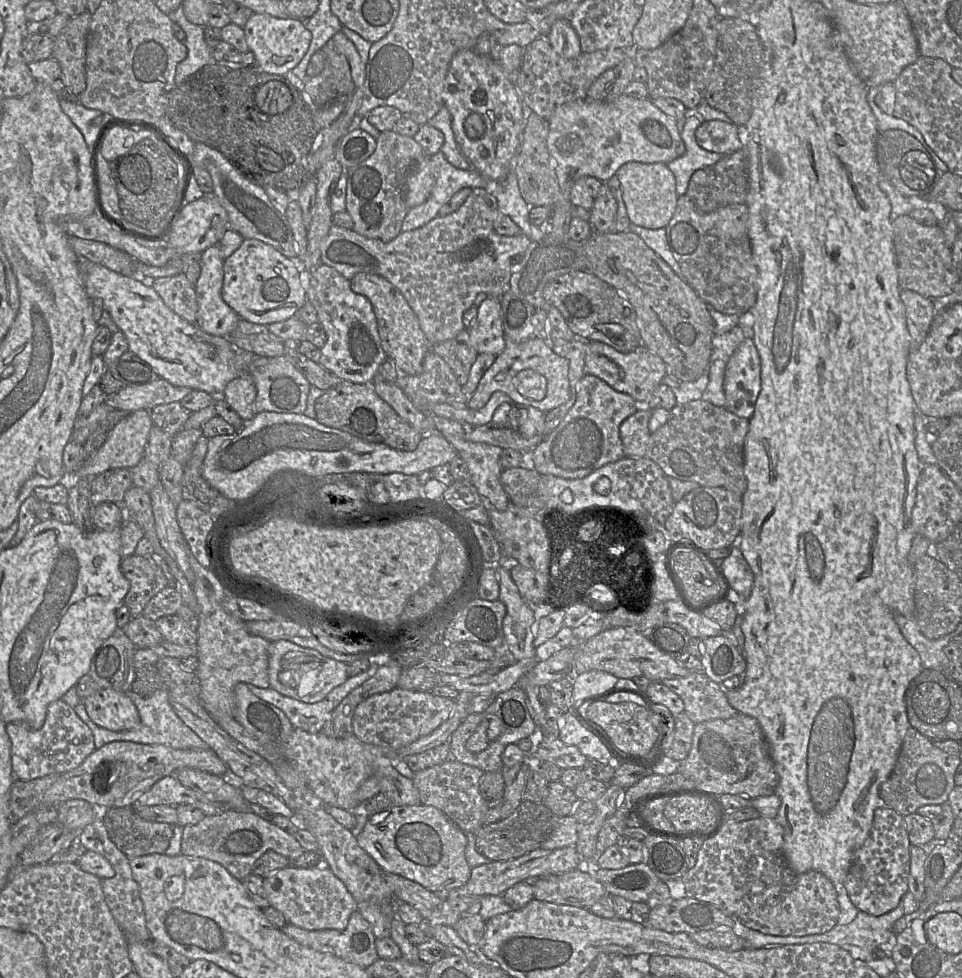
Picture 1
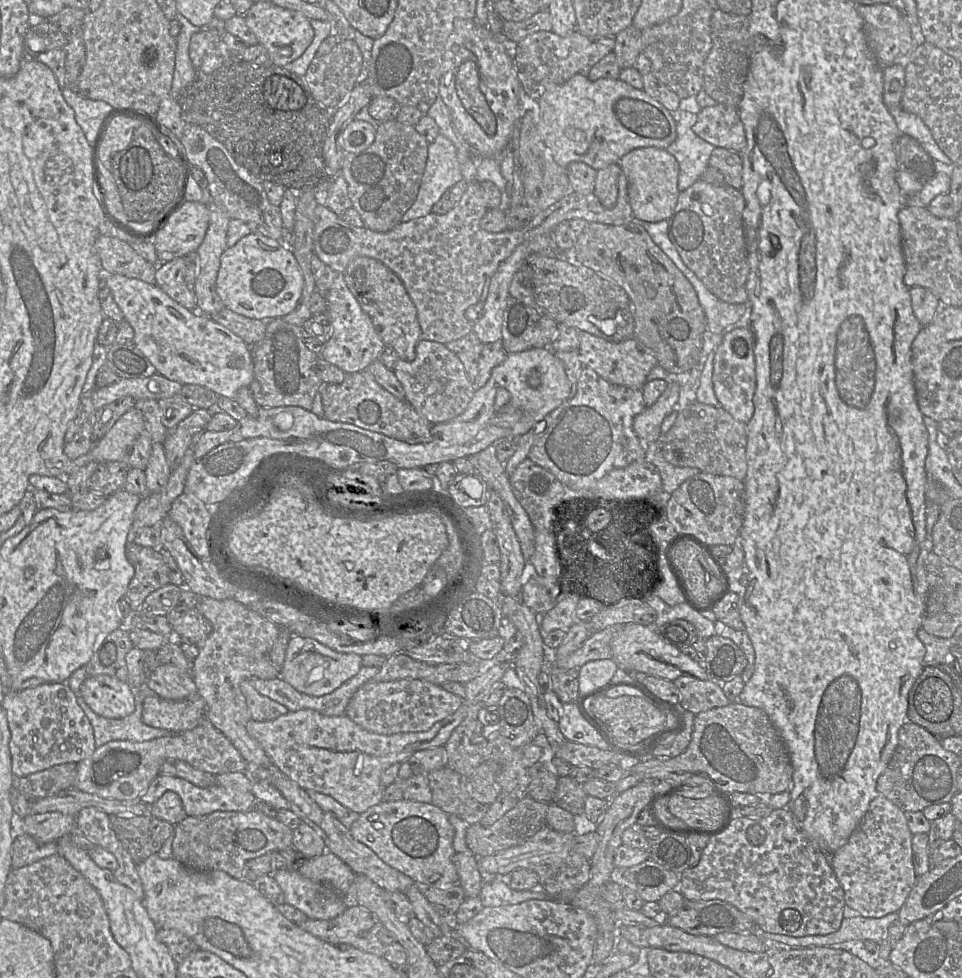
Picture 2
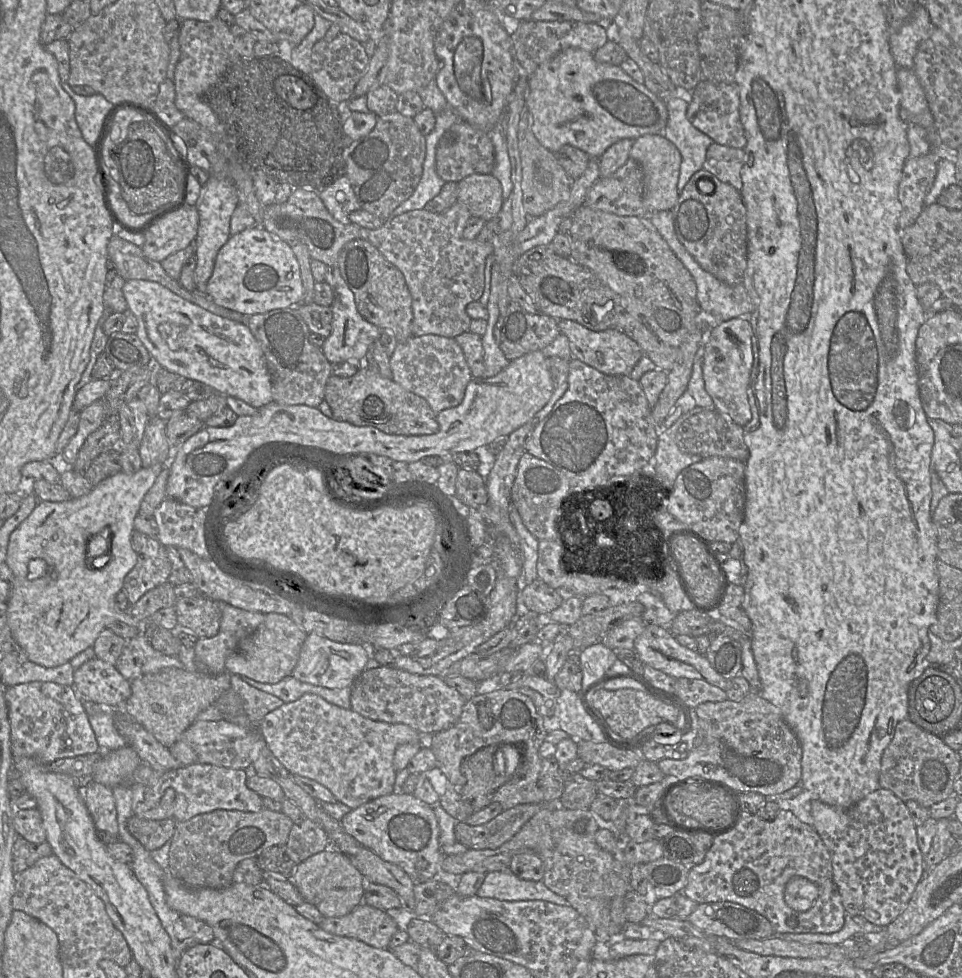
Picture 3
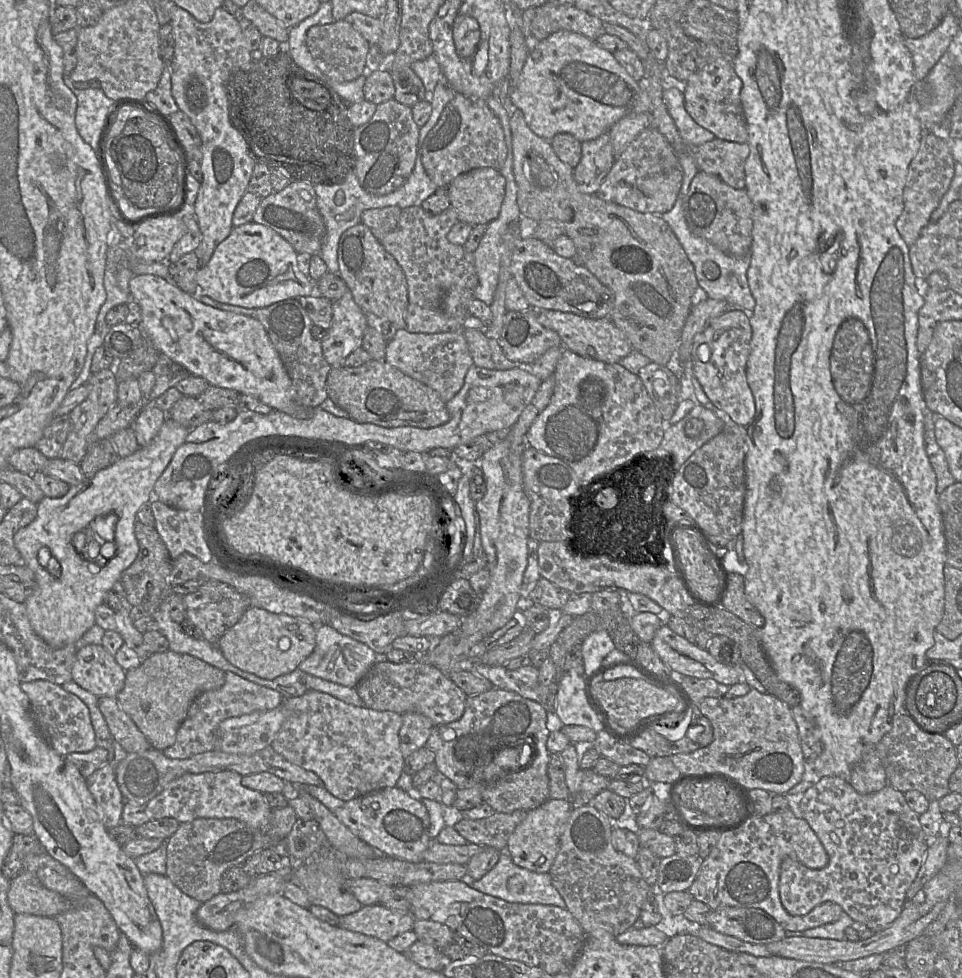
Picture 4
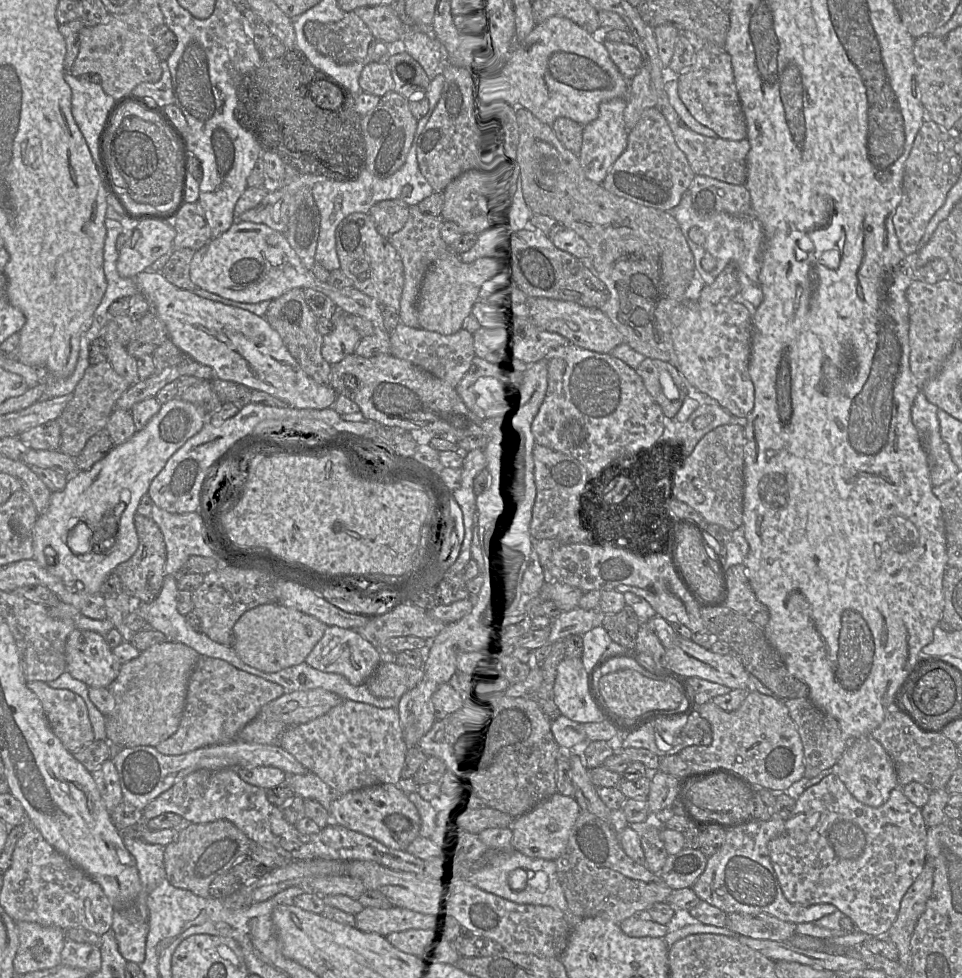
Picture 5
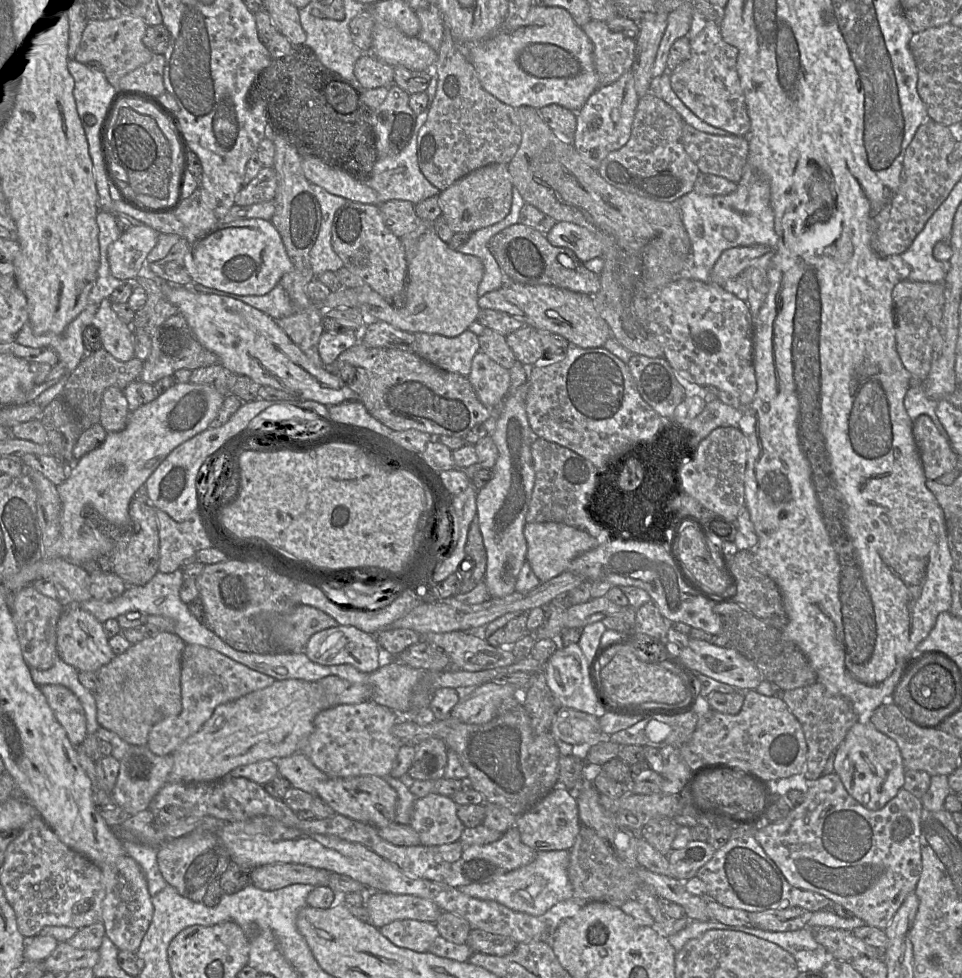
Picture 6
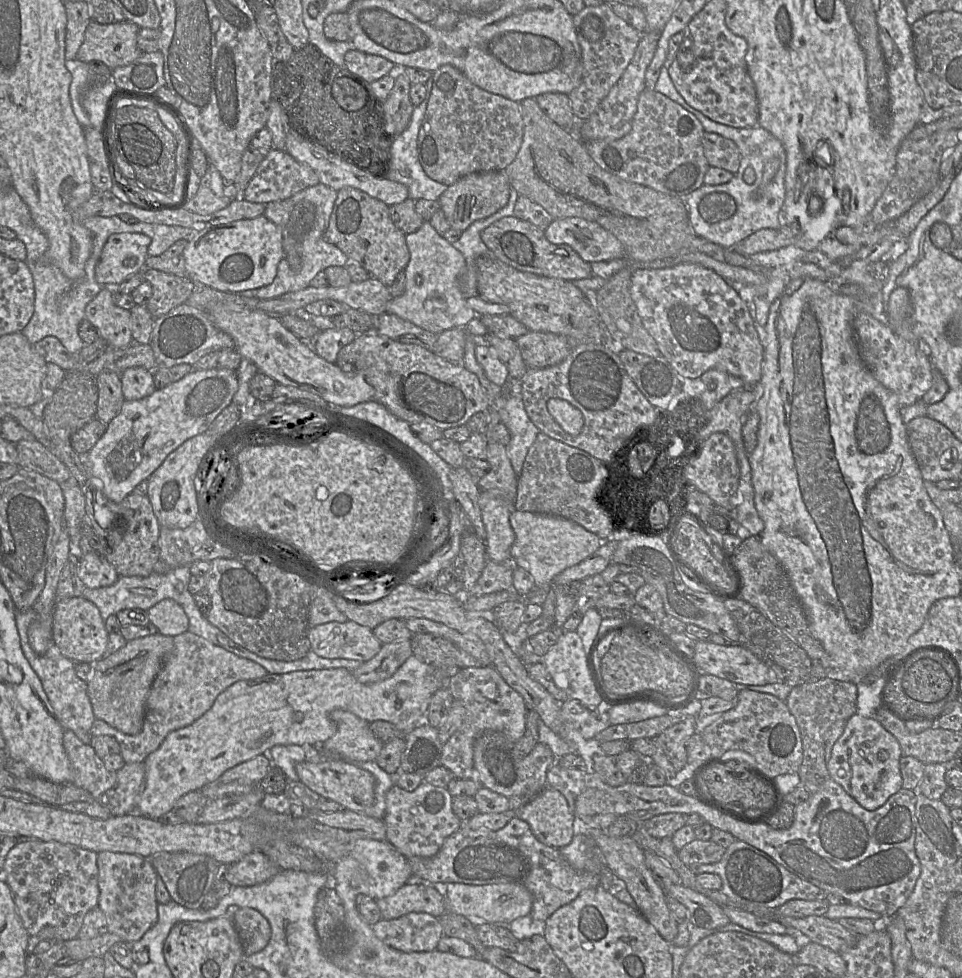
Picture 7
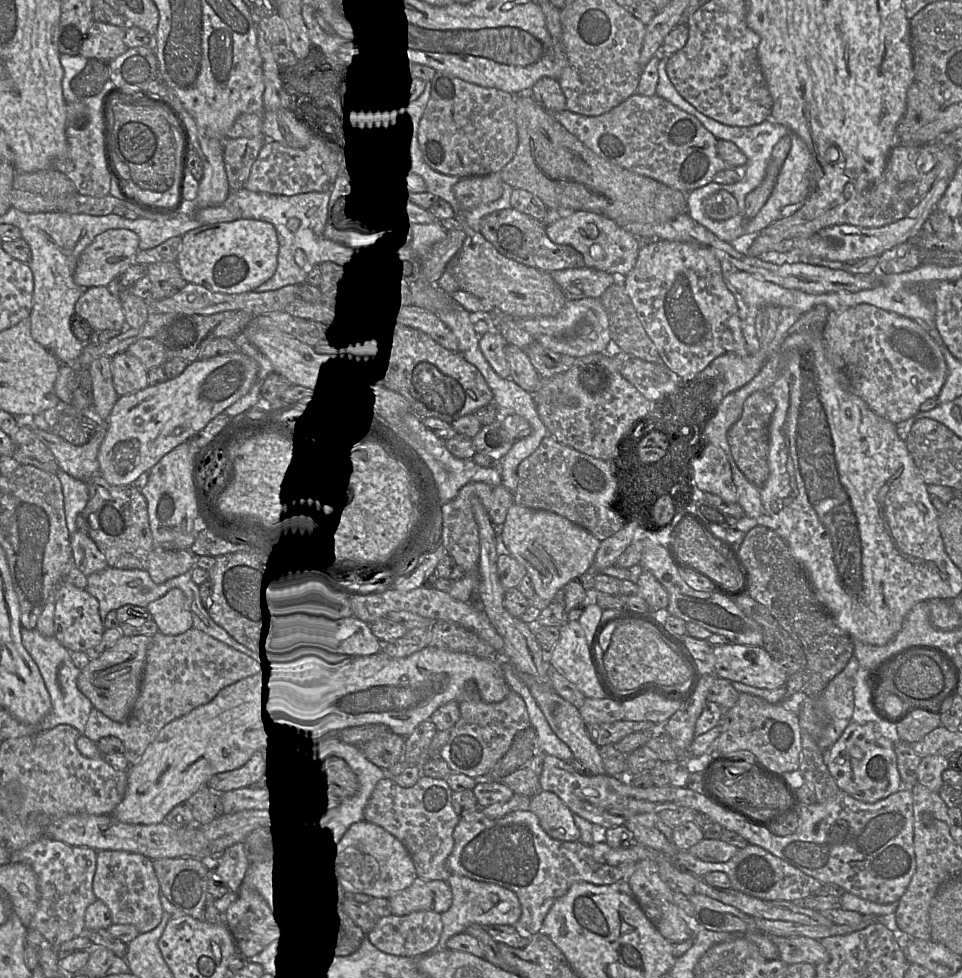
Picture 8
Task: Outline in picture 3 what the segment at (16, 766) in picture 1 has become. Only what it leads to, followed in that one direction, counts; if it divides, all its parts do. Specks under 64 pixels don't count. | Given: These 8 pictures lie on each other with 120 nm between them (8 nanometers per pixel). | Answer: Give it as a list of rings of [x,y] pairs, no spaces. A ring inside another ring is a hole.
[[[33,681],[7,687],[5,700],[11,726],[11,751],[15,758],[32,757],[43,764],[99,751],[88,714],[74,689],[54,682]]]

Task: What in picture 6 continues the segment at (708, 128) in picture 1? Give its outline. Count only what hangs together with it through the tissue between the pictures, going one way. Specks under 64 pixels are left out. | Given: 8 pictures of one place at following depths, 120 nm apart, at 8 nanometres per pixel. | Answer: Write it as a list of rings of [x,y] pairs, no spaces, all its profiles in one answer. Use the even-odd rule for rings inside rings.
[[[706,21],[703,30],[690,40],[690,46],[690,57],[669,71],[673,91],[704,122],[748,137],[750,119],[736,69],[738,50],[723,40],[715,21]]]

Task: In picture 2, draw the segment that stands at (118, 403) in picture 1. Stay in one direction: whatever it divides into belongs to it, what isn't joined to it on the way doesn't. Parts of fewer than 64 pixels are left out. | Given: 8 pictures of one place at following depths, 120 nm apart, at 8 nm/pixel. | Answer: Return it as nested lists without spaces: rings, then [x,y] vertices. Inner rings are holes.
[[[156,373],[144,378],[120,378],[117,382],[92,392],[95,410],[122,397],[130,396],[136,401],[161,400],[180,394],[183,384]]]

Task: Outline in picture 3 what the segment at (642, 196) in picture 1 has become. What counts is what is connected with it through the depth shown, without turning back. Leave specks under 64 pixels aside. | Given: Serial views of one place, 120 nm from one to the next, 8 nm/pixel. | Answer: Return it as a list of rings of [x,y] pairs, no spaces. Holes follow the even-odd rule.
[[[647,134],[635,139],[629,158],[636,160],[644,171],[643,204],[649,212],[672,210],[679,192],[677,189],[681,156],[675,145],[661,134]]]

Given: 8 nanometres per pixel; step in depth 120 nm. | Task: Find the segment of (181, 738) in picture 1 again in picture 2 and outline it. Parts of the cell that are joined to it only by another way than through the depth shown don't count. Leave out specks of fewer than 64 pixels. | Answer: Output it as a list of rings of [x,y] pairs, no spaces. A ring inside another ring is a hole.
[[[147,685],[134,688],[135,710],[127,717],[120,719],[104,718],[96,714],[78,696],[77,703],[89,719],[93,732],[96,748],[110,741],[146,742],[157,738],[173,735],[174,733],[161,728],[150,727],[142,721],[143,702],[148,695],[156,694]]]

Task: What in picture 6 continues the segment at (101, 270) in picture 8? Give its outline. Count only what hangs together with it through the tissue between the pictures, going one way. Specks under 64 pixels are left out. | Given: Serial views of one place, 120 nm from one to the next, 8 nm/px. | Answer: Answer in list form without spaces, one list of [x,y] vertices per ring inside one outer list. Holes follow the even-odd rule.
[[[131,226],[108,248],[111,274],[122,281],[134,281],[142,268],[147,269],[147,256],[160,233],[148,226]]]

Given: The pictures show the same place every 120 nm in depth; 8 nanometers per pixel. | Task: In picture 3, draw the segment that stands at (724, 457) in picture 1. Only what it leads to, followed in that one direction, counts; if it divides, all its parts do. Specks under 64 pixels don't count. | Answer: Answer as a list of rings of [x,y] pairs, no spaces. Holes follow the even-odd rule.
[[[714,404],[713,406],[696,406],[691,411],[692,416],[682,423],[676,434],[676,443],[682,452],[698,454],[703,458],[721,456],[746,463],[749,449],[744,441],[742,426],[719,413]]]

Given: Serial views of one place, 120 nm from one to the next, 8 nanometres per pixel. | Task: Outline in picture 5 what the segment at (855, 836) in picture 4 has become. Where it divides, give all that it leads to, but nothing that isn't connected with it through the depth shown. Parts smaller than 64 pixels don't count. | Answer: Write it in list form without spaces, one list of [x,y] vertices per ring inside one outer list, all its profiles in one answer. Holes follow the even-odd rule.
[[[830,773],[818,784],[808,787],[799,796],[793,811],[785,820],[784,832],[768,843],[768,852],[783,895],[790,903],[803,907],[820,903],[832,904],[837,910],[853,920],[856,930],[866,933],[871,937],[885,937],[897,917],[904,894],[924,868],[926,862],[927,830],[928,827],[925,825],[921,809],[915,806],[903,794],[900,787],[891,791],[890,797],[884,805],[874,808],[856,800],[837,775]]]

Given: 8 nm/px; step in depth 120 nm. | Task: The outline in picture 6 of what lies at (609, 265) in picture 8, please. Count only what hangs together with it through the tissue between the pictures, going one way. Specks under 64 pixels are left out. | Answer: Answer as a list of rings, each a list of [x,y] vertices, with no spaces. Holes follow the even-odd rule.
[[[557,222],[546,237],[553,246],[572,250],[582,262],[601,257],[603,253],[600,240],[587,228],[575,223]]]

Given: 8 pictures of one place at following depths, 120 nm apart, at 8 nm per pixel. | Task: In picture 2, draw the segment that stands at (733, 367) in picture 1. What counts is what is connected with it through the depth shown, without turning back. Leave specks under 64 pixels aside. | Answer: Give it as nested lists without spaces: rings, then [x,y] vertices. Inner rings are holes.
[[[740,327],[724,332],[723,340],[715,351],[712,381],[722,408],[734,419],[748,423],[754,413],[753,397],[756,389],[755,354],[750,328]]]

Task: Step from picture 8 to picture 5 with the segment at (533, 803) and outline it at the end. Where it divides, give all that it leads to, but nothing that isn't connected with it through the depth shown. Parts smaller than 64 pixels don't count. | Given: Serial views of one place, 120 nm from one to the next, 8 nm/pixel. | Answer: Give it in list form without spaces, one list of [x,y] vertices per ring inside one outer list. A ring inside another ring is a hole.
[[[554,793],[531,811],[513,820],[512,849],[532,858],[556,861],[566,849],[570,832],[580,812],[574,797]]]

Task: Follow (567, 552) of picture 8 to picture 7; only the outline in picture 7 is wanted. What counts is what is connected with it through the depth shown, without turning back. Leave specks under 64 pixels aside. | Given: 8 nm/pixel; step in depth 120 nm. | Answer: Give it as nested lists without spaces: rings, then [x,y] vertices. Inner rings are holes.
[[[515,509],[509,520],[515,533],[510,550],[513,564],[531,574],[536,589],[551,589],[551,581],[557,574],[590,557],[601,547],[603,541],[579,524],[560,516]]]

